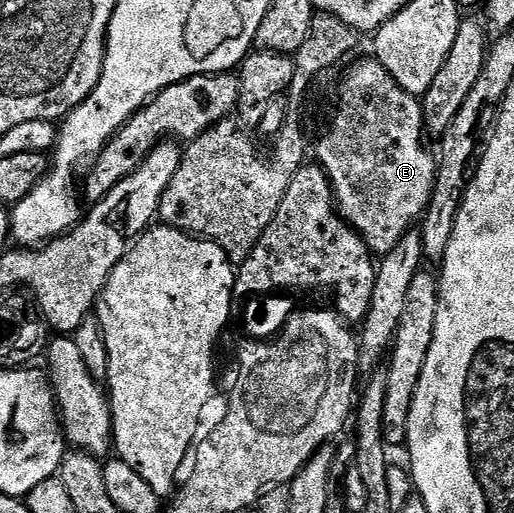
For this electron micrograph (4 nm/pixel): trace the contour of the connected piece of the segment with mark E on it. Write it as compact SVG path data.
M373 57L358 59L342 75L342 80L334 87L334 108L330 111L330 124L322 131L322 136L318 139L318 159L317 166L326 172L330 179L330 187L334 190L334 206L338 208L339 215L362 236L367 247L375 256L381 257L388 254L395 245L421 220L426 213L426 206L430 204L432 189L434 188L434 173L436 170L436 159L433 154L426 152L426 147L422 144L424 136L424 124L422 121L422 104L419 96L409 95L396 81L392 81L392 73L380 65L380 61Z

